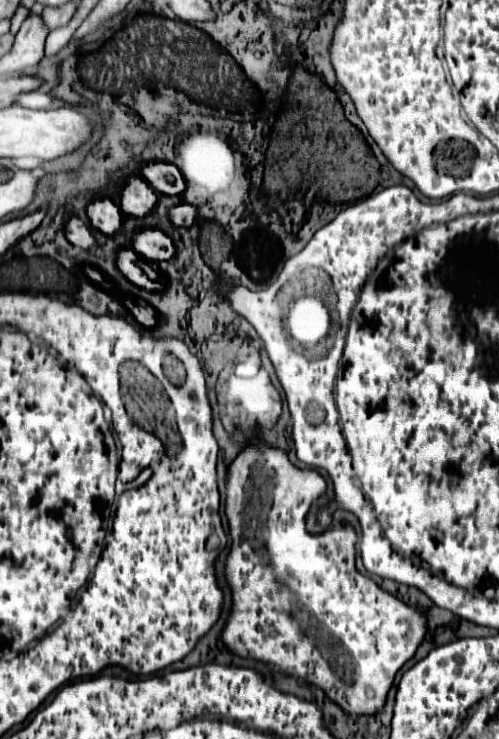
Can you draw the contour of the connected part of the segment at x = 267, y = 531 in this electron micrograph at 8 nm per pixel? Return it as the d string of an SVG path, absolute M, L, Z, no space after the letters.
M250 439L246 443L246 447L238 453L238 457L228 465L224 513L228 517L228 529L230 529L232 545L230 545L230 553L226 557L226 563L224 563L224 575L226 575L226 583L230 585L230 591L232 591L232 607L230 607L226 627L224 627L222 635L220 635L220 639L238 657L244 657L244 659L252 657L256 661L276 665L282 673L294 675L294 677L302 679L304 683L320 687L332 699L336 697L336 705L342 707L342 711L348 713L348 715L376 715L386 705L386 697L388 697L388 691L392 687L392 681L394 681L398 669L408 659L414 657L418 645L422 643L422 639L426 635L426 615L418 607L410 607L404 601L396 599L392 593L380 589L370 577L362 575L356 569L356 529L350 523L334 523L332 527L328 527L324 533L318 533L318 535L312 535L312 533L306 531L306 515L310 513L312 505L324 493L326 493L326 481L318 471L298 469L296 465L290 463L284 449L272 447L272 445L268 445L264 441L258 441L258 439Z

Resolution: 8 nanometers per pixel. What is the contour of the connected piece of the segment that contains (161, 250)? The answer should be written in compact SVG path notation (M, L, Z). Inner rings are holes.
M136 229L130 245L138 255L152 261L168 261L176 253L172 239L158 229Z

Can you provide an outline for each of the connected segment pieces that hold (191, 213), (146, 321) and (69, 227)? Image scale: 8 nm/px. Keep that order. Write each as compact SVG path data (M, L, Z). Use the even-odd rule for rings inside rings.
M176 205L168 211L168 219L176 225L176 227L192 227L196 221L196 207L194 205Z
M134 305L132 313L134 313L136 321L138 321L138 323L142 323L144 327L154 327L154 325L156 325L156 317L152 315L152 311L150 311L150 309L140 309L140 307L136 307L136 305Z
M70 217L64 225L64 233L72 245L78 245L82 249L94 249L96 247L96 241L94 241L90 229L86 227L86 223L80 217Z

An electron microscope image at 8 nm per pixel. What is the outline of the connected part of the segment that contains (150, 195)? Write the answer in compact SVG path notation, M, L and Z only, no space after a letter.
M130 175L122 183L118 205L124 213L134 217L144 217L156 205L154 189L138 175Z

